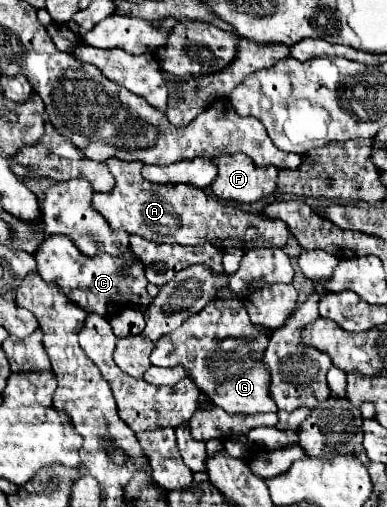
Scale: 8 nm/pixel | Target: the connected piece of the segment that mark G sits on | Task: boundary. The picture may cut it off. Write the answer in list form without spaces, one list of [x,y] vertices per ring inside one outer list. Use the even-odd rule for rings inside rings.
[[[216,299],[190,316],[174,333],[162,337],[156,343],[150,361],[158,367],[182,365],[190,369],[190,377],[196,387],[204,393],[210,393],[212,403],[222,407],[230,415],[254,415],[270,411],[276,413],[278,407],[274,405],[274,401],[270,401],[270,393],[266,389],[270,377],[266,377],[266,367],[262,365],[262,353],[266,345],[266,335],[262,333],[262,329],[260,335],[256,335],[256,329],[254,325],[250,325],[240,299]],[[212,331],[228,331],[228,337],[224,335],[222,339],[214,341]]]

